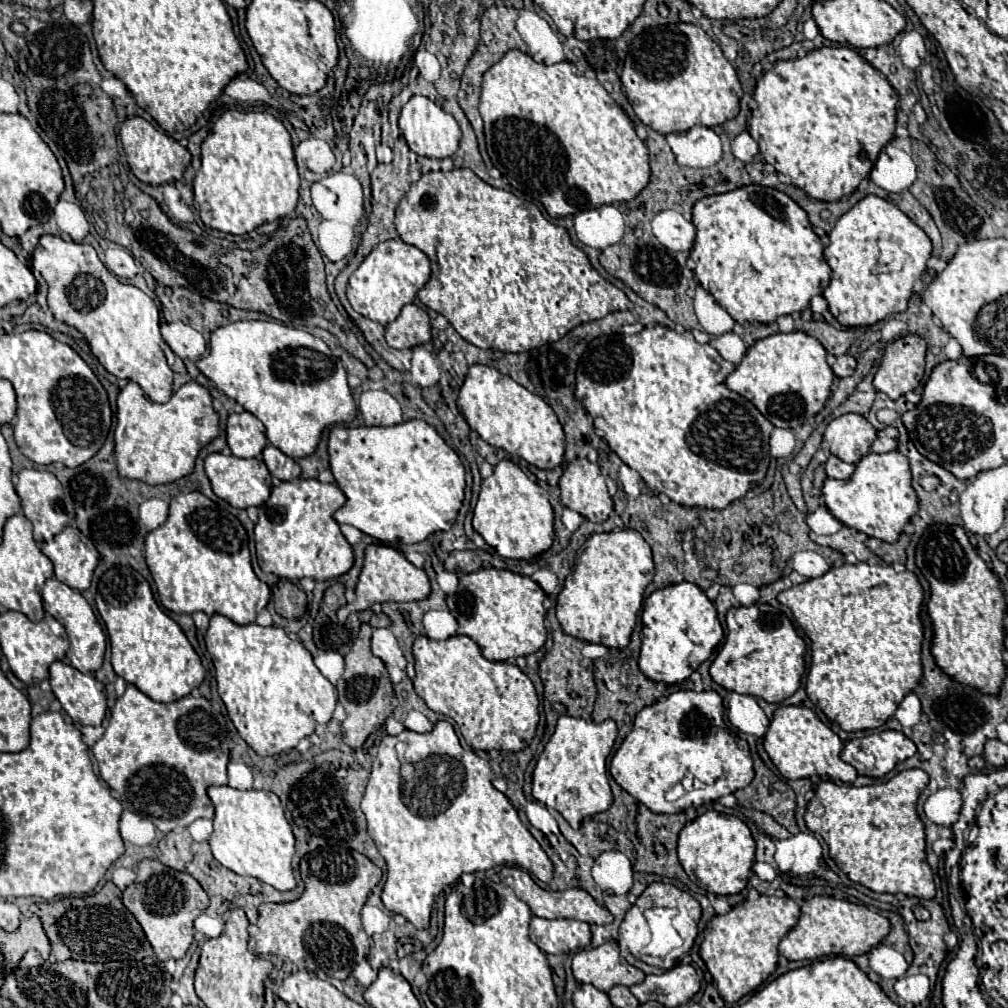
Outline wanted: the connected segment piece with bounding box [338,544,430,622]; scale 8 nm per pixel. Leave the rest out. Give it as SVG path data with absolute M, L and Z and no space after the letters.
M370 544L366 546L366 560L356 584L356 600L338 610L338 620L346 622L350 612L366 610L372 602L412 602L424 600L428 598L428 594L430 582L422 568L416 568L412 562L408 562L400 550L394 550L384 544Z

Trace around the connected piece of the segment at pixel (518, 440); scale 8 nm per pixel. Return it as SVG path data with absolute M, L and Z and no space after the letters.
M484 364L470 366L458 394L458 410L468 426L476 430L490 446L504 448L508 454L518 454L528 464L542 470L552 470L562 464L564 430L554 410L540 396L528 392L510 376L504 376Z

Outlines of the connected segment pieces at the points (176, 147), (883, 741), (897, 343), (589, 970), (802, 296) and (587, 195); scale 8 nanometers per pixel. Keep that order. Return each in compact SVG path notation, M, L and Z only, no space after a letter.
M140 116L130 118L120 126L120 142L124 146L132 174L144 184L152 184L152 186L172 184L182 178L186 166L190 164L190 152L184 146L180 146L174 138L154 128L150 122L146 122Z
M882 730L844 744L842 760L870 778L886 776L898 762L916 754L916 744L896 730Z
M906 334L890 342L882 364L874 374L874 386L892 400L914 390L924 376L926 342L918 334Z
M610 940L598 948L576 952L572 972L578 982L592 984L602 992L608 992L616 984L632 986L644 980L644 972L620 956L616 940Z
M750 184L724 194L706 196L694 202L692 224L696 226L696 240L690 252L690 258L696 264L694 274L700 286L710 292L738 324L768 324L778 316L804 312L812 296L822 294L830 282L832 270L822 256L822 244L808 220L808 214L780 190Z
M508 50L504 58L484 74L480 112L492 164L514 190L542 202L550 218L632 200L650 180L648 150L630 126L628 116L596 78L586 78L570 62L548 66L534 62L520 50Z

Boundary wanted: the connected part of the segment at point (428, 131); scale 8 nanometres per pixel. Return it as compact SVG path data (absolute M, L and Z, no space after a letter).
M412 96L400 114L400 130L402 136L406 138L408 146L412 152L416 152L418 156L426 156L426 158L448 158L458 150L458 140L460 140L460 128L456 124L456 120L446 114L440 106L436 106L432 100L424 98L424 96Z

